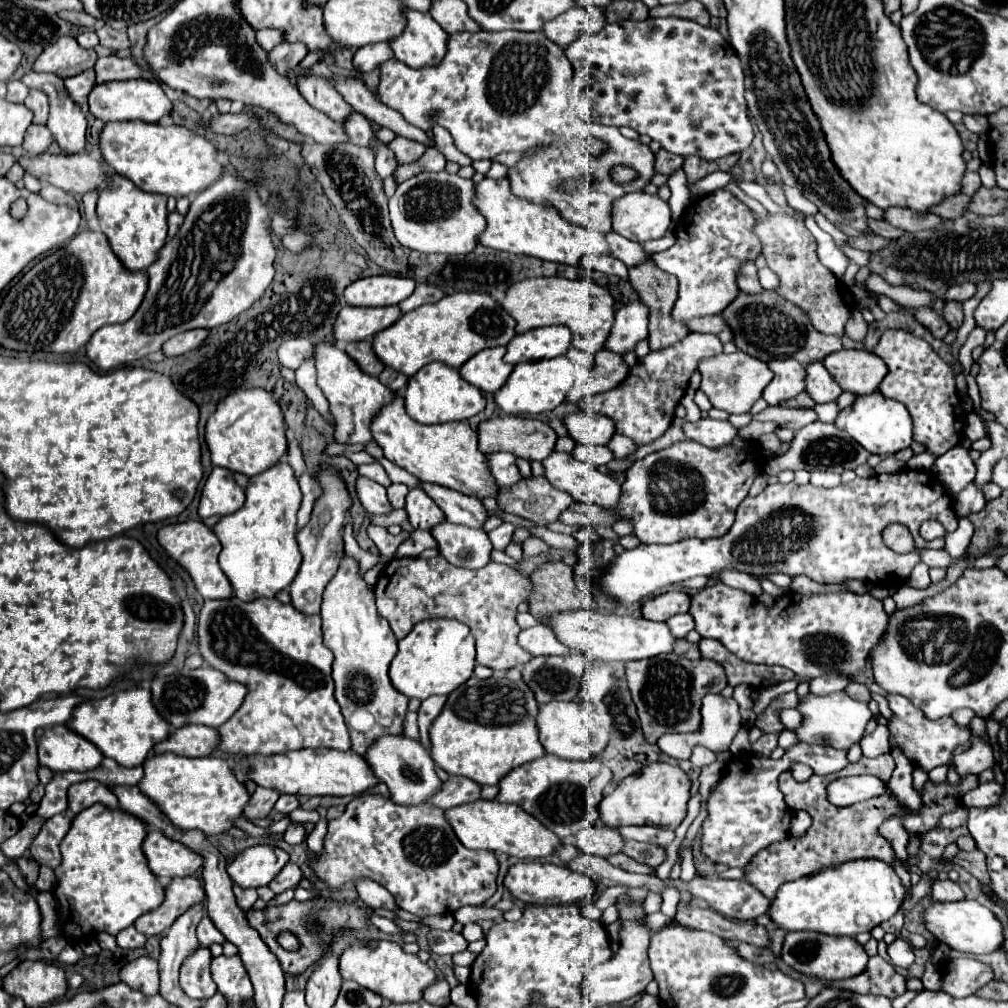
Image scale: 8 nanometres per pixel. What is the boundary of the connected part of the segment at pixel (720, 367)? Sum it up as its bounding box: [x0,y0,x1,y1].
[699,352,773,414]

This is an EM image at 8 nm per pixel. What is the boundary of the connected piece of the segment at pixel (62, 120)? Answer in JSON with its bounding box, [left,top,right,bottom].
[23,72,87,154]

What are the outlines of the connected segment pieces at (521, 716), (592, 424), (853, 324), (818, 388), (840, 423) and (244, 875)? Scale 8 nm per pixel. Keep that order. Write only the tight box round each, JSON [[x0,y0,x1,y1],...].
[[429,676,545,786],[563,410,615,446],[845,309,868,343],[805,362,843,402],[835,392,913,456],[227,844,289,888]]

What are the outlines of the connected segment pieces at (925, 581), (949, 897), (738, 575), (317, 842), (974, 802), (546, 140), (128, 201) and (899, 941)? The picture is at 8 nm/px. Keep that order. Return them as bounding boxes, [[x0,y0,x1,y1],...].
[[907,562,929,588],[931,880,965,902],[719,570,763,598],[307,807,328,854],[963,782,1003,808],[379,32,655,234],[97,174,167,270],[887,938,915,968]]

